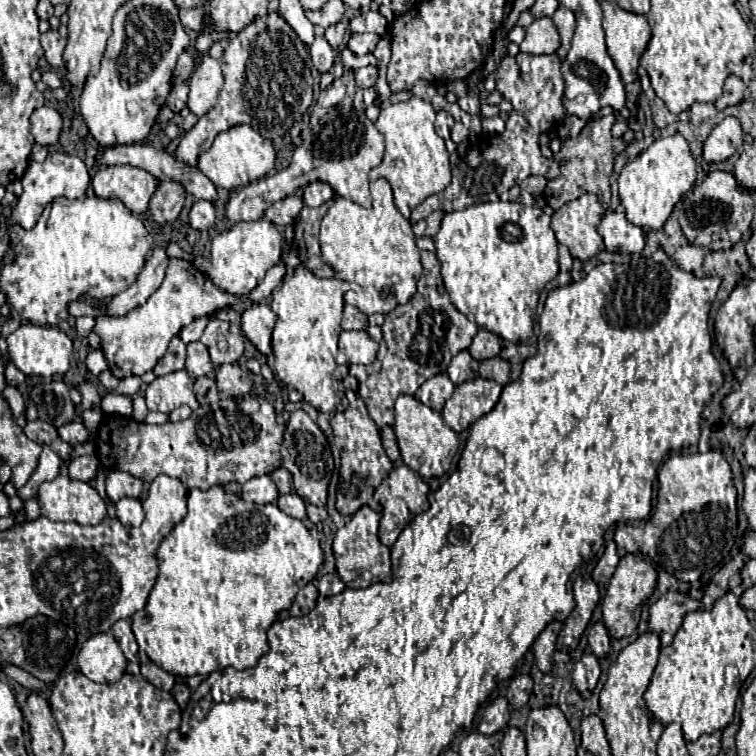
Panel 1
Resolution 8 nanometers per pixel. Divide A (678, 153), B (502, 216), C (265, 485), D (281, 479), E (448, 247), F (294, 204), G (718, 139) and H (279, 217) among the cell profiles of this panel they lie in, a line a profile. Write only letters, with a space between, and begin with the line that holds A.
A
B E
C
D
F H
G

